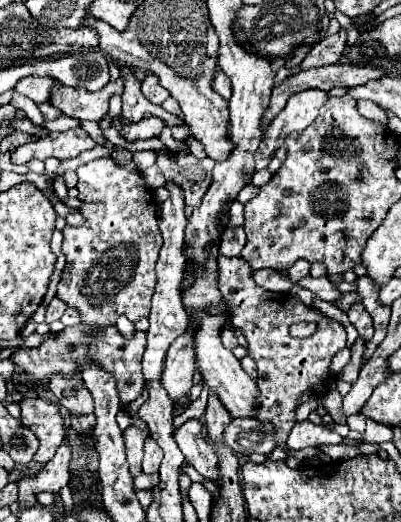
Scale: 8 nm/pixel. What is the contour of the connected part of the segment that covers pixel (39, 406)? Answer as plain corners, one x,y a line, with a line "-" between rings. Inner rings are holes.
27,398
21,402
21,424
29,426
39,438
35,462
49,462
65,436
59,406
41,398

